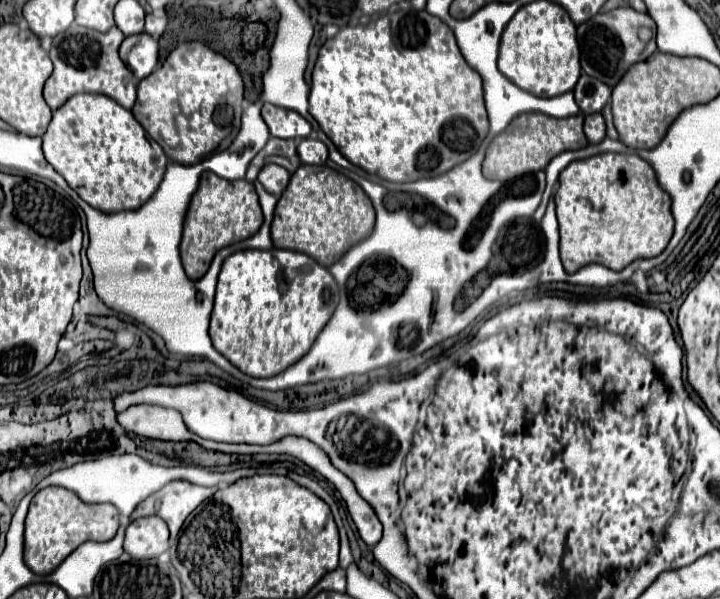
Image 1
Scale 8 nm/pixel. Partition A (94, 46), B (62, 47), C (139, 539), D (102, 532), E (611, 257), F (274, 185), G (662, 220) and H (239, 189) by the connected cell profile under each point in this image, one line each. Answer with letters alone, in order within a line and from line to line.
A B
C
D
E G
F
H

